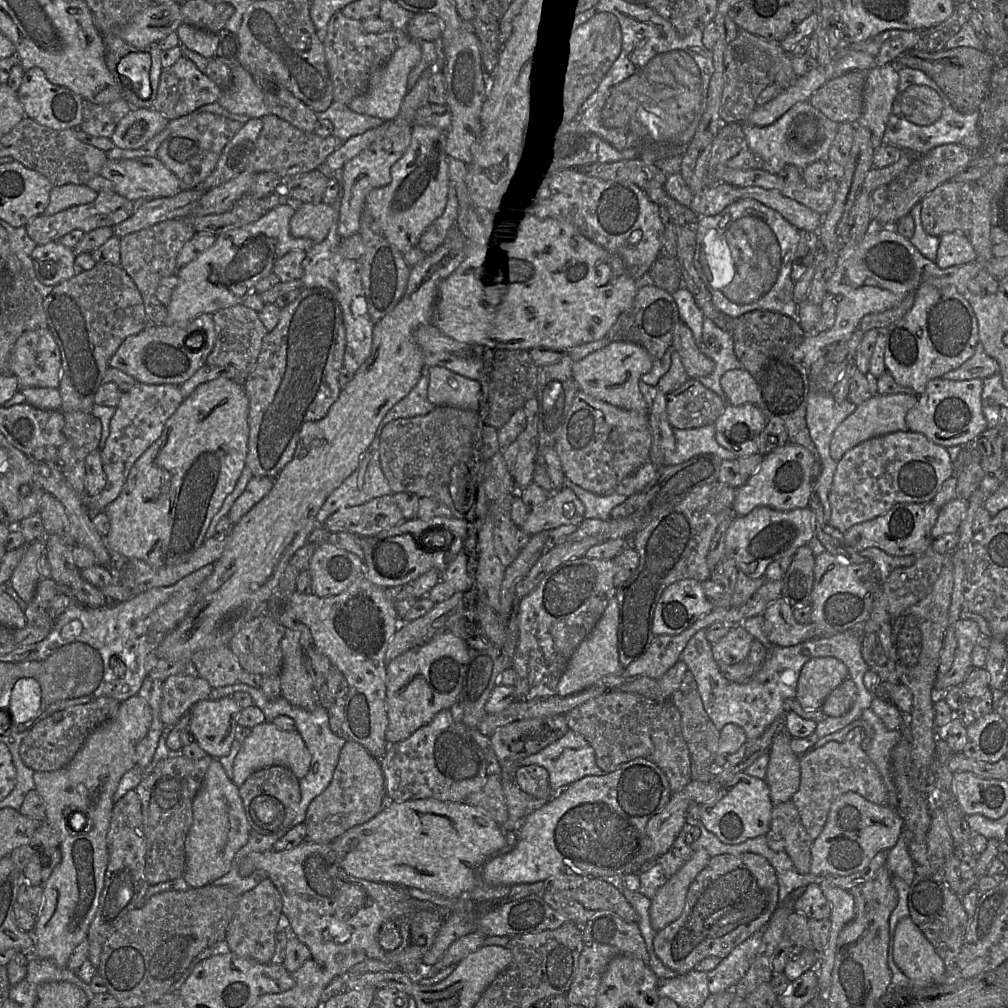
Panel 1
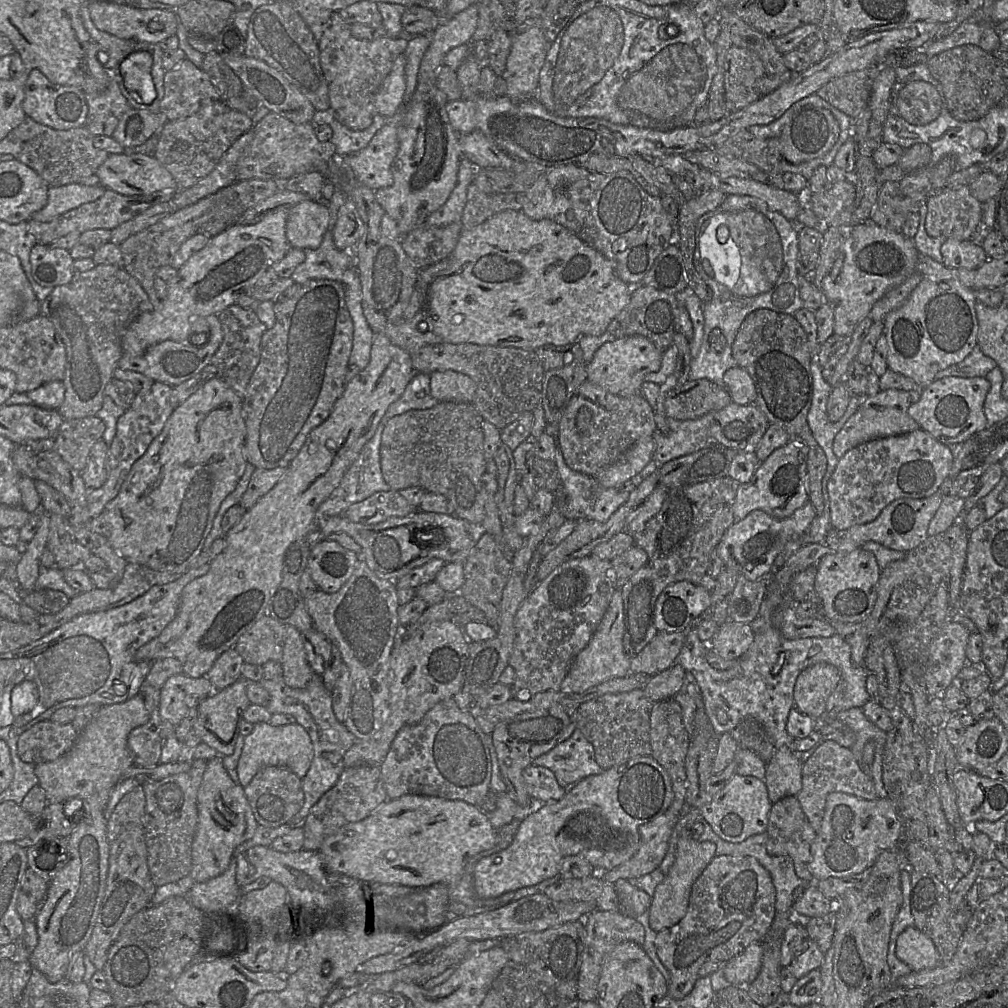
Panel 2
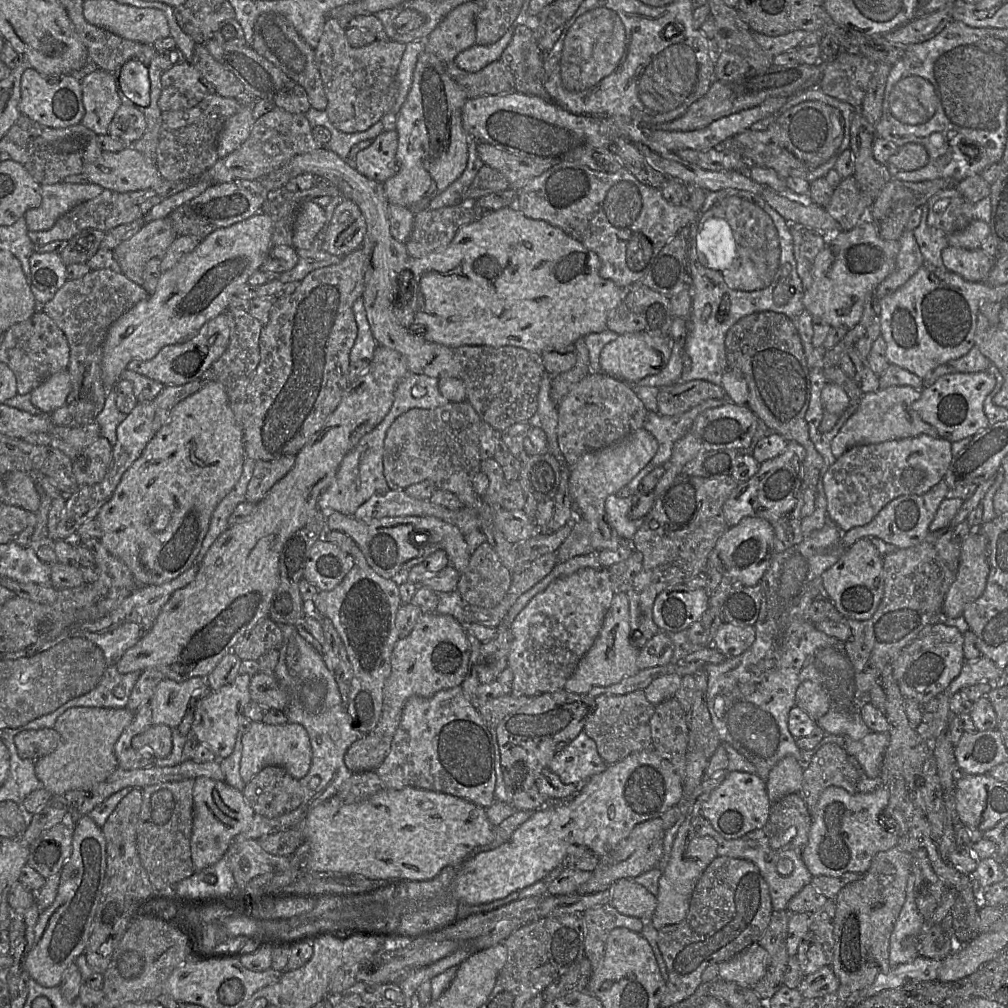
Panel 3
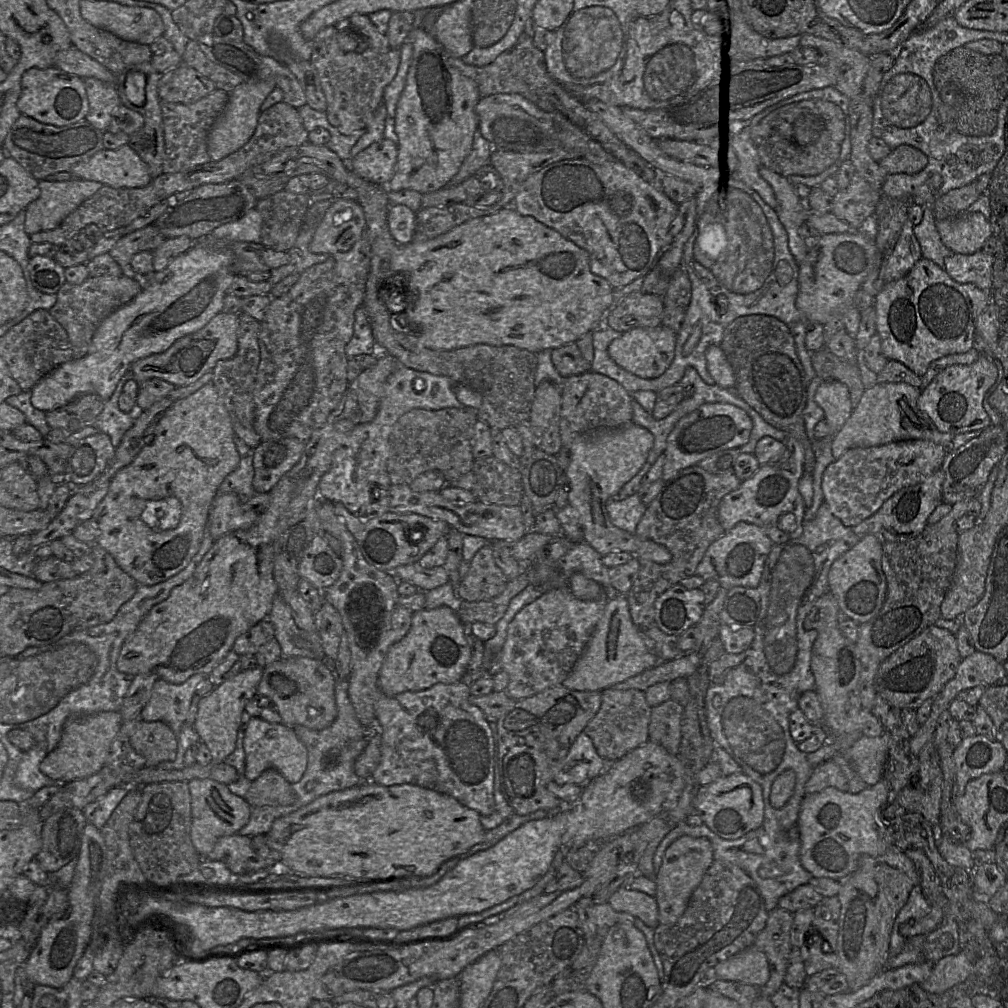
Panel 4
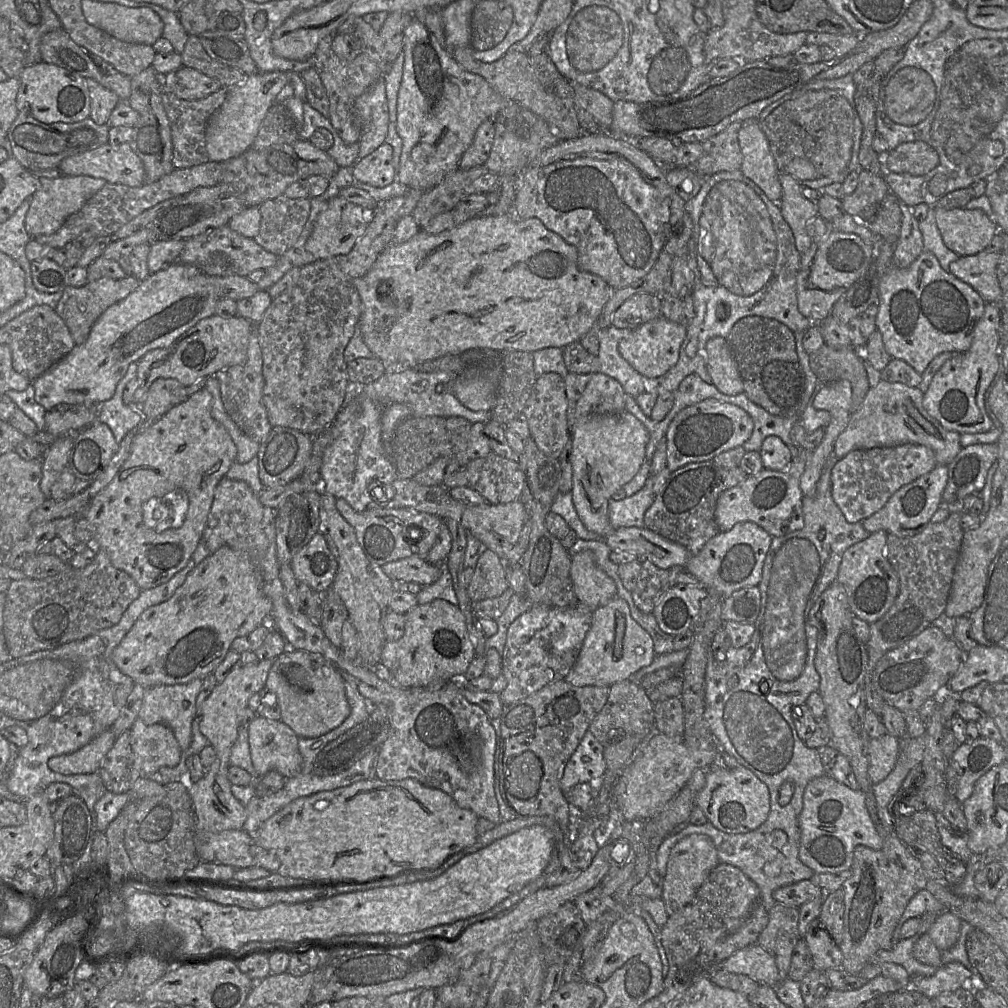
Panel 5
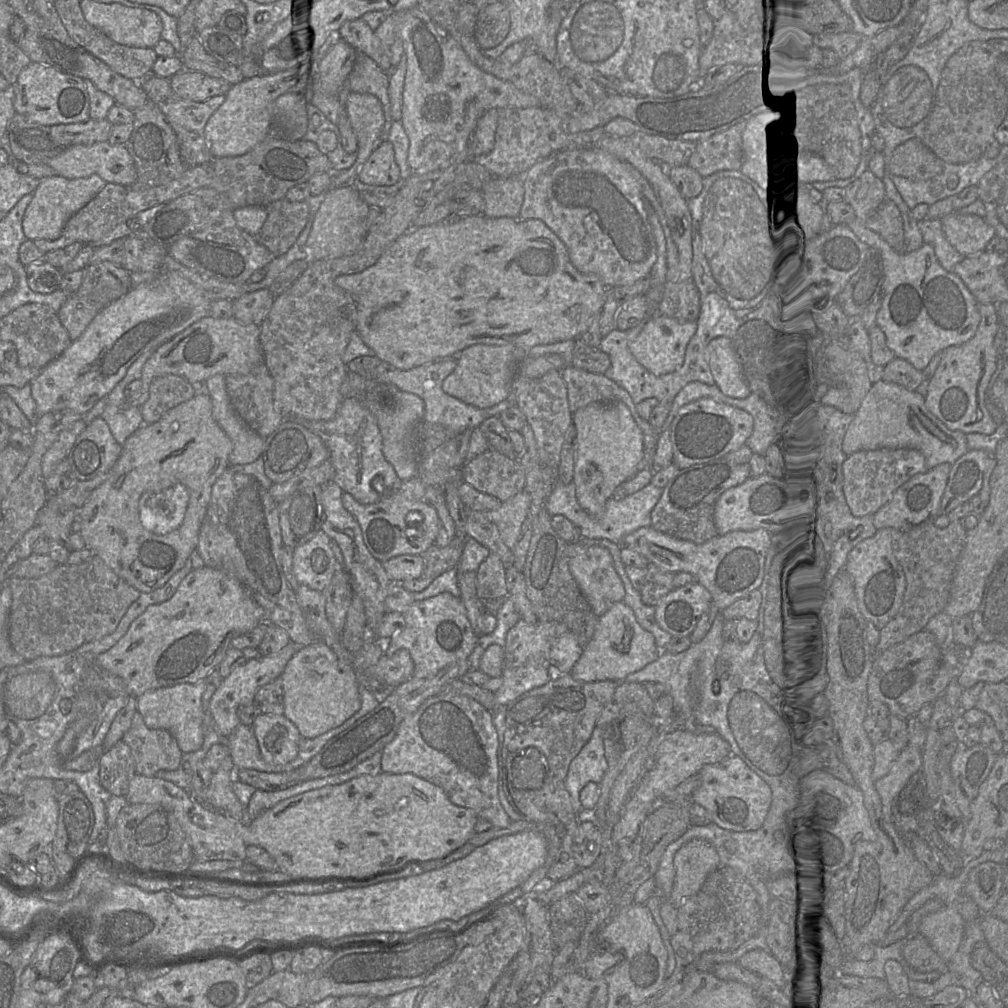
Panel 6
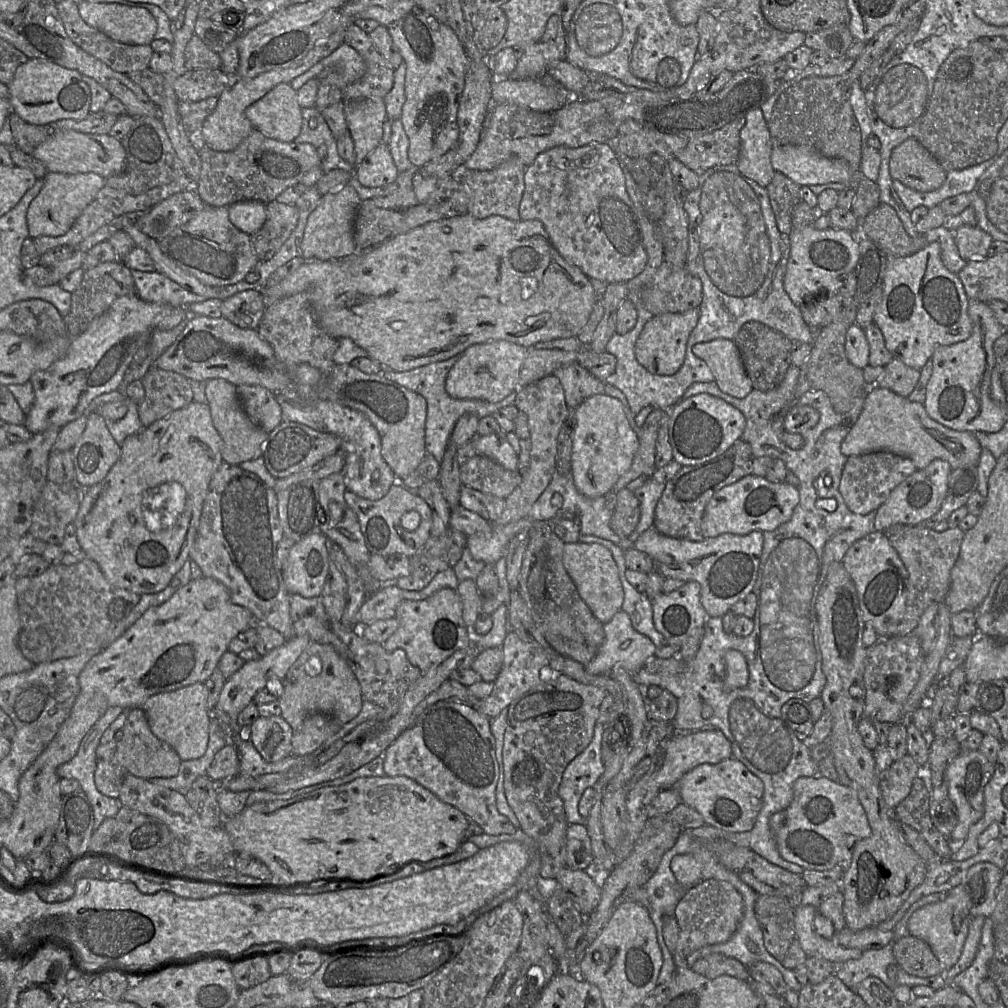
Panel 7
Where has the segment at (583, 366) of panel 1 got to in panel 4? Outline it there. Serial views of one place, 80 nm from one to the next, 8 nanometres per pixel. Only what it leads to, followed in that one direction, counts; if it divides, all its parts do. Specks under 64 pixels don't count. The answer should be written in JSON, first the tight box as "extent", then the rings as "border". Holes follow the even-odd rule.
{"extent":[608,325,677,378],"border":[[[664,325],[634,328],[614,339],[608,346],[608,354],[618,366],[640,378],[657,378],[666,371],[674,358],[676,336],[677,333]]]}

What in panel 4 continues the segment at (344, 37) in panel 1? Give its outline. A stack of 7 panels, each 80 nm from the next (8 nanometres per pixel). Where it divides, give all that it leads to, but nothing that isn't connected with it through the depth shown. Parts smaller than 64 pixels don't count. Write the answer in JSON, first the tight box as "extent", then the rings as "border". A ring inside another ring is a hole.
{"extent":[311,26,400,135],"border":[[[328,26],[313,39],[311,62],[318,71],[326,97],[329,123],[343,135],[366,128],[369,119],[383,101],[385,87],[394,79],[400,64],[400,48],[379,53],[369,47],[361,52],[344,52],[337,41],[339,29]]]}

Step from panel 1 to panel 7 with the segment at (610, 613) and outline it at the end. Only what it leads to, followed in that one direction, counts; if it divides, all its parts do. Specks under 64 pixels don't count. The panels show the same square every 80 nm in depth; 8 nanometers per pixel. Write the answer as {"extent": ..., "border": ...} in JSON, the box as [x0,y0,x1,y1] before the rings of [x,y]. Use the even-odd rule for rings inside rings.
{"extent":[585,609,656,675],"border":[[[622,609],[603,624],[605,639],[585,670],[593,675],[609,675],[613,667],[635,673],[654,657],[656,646],[638,632]]]}

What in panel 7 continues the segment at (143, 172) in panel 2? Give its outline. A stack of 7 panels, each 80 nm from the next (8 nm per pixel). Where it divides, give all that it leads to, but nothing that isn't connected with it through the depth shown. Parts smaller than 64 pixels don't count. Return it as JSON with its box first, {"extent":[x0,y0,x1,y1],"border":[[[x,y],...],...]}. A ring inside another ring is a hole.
{"extent":[31,128,126,178],"border":[[[53,128],[47,140],[39,144],[31,155],[40,160],[48,172],[67,174],[92,172],[107,178],[123,172],[126,167],[126,153],[119,140],[108,134],[87,134],[70,129]]]}

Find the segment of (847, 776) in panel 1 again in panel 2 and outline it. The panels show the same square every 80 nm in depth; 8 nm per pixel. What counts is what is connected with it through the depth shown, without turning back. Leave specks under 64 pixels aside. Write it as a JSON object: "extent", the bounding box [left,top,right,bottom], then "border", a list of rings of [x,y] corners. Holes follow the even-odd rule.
{"extent":[796,725,878,832],"border":[[[845,725],[837,731],[845,733],[843,746],[835,741],[826,741],[802,763],[802,788],[796,797],[815,832],[820,829],[828,794],[843,792],[865,800],[878,798],[872,779],[855,759],[852,750],[849,749],[855,743],[854,733],[846,728]]]}

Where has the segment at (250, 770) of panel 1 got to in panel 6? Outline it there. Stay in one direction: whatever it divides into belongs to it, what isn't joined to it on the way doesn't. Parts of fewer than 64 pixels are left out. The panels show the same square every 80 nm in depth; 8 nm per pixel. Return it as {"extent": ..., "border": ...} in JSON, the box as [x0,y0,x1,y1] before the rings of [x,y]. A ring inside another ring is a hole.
{"extent":[251,714,302,765],"border":[[[260,714],[251,728],[265,762],[284,765],[296,758],[302,738],[294,724],[283,715]]]}

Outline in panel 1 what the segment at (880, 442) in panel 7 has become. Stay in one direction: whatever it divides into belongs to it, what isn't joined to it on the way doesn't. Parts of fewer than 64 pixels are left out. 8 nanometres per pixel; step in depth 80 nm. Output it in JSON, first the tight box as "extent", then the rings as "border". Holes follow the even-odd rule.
{"extent":[830,394,919,462],"border":[[[906,394],[875,395],[863,402],[834,431],[830,442],[831,458],[839,462],[848,450],[869,439],[909,431],[905,418],[908,411],[916,405],[918,398],[919,396]]]}

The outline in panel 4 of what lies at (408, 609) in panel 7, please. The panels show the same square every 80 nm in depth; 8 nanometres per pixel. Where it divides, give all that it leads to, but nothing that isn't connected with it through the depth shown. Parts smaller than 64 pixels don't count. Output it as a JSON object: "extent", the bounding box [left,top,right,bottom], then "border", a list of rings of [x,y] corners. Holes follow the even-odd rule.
{"extent":[378,606,470,697],"border":[[[448,606],[424,608],[413,613],[408,633],[388,649],[379,672],[378,687],[392,697],[406,691],[422,691],[437,683],[457,683],[465,675],[470,657],[466,625],[458,613]]]}

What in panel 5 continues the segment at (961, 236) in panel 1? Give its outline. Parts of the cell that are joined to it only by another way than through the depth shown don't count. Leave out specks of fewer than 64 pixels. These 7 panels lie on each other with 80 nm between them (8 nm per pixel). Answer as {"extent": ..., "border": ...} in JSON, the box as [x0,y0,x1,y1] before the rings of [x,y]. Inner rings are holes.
{"extent":[949,250,1002,304],"border":[[[983,250],[975,255],[960,256],[949,265],[949,273],[976,290],[985,303],[999,304],[1002,290],[997,279],[999,252]]]}

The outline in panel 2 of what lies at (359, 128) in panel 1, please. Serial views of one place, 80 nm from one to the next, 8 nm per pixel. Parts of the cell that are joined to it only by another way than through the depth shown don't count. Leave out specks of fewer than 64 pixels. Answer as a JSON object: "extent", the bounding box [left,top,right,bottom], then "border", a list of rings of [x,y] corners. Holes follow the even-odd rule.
{"extent":[312,108,387,157],"border":[[[331,108],[324,111],[315,111],[312,118],[313,125],[328,124],[333,135],[330,141],[335,146],[337,157],[349,157],[366,147],[374,135],[387,123],[381,114],[374,116],[372,124],[364,130],[352,130],[341,124]]]}

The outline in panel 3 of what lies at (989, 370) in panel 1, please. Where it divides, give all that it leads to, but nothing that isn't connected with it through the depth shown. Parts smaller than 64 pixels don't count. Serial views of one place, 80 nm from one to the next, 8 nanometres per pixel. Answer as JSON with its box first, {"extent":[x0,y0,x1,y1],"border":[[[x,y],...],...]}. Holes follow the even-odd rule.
{"extent":[923,346,991,387],"border":[[[973,346],[970,351],[961,358],[950,360],[938,367],[936,367],[923,380],[923,387],[929,387],[943,375],[950,373],[976,373],[984,372],[991,365],[991,361],[986,358],[978,349]]]}

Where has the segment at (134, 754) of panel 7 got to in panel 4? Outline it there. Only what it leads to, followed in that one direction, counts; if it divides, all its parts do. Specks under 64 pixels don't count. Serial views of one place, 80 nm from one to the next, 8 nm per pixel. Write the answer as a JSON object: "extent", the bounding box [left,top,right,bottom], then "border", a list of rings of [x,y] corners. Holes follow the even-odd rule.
{"extent":[130,721,177,767],"border":[[[139,721],[130,737],[131,747],[145,759],[146,766],[149,767],[173,761],[176,758],[177,744],[175,733],[161,721]]]}

